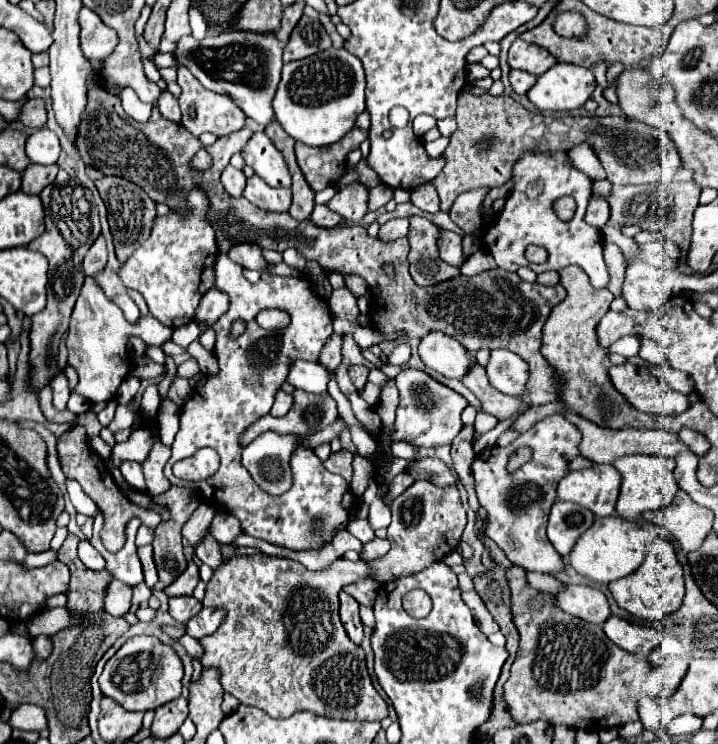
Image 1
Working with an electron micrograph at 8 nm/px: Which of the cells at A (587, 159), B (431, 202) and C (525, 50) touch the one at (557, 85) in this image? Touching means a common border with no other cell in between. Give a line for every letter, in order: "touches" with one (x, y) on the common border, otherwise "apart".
A: apart
B: apart
C: touches (547, 70)

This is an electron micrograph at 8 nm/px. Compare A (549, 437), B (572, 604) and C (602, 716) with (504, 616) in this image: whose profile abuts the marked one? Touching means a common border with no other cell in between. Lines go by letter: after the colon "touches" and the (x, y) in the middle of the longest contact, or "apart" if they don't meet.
A: touches (499, 547)
B: apart
C: touches (511, 610)

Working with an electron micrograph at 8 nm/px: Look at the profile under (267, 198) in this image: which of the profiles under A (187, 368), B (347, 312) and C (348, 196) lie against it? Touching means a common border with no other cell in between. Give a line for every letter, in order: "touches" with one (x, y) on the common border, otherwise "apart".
A: apart
B: apart
C: apart

